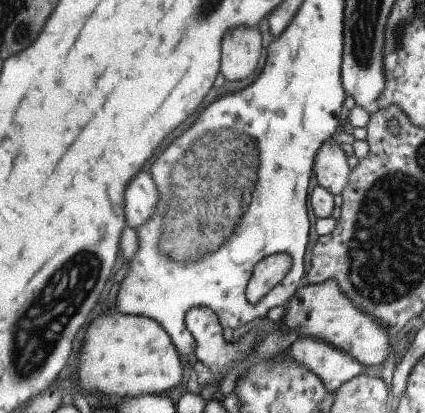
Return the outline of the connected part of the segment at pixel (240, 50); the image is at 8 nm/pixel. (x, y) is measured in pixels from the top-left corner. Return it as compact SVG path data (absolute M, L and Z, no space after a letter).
M237 25L227 29L223 33L220 50L220 68L218 72L223 75L223 80L237 81L249 76L249 74L255 71L257 62L259 62L259 56L261 56L261 34L257 30L257 26Z

